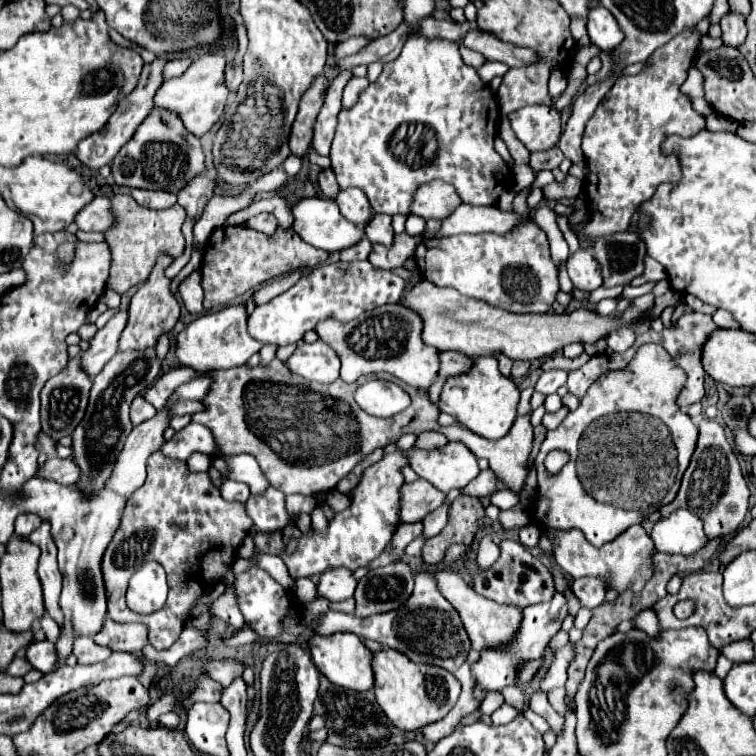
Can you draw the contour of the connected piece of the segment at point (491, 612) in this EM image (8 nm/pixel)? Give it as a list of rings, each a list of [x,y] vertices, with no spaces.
[[[444,568],[444,570],[438,570],[434,574],[434,580],[436,580],[436,586],[442,592],[442,596],[460,614],[460,618],[464,622],[464,628],[468,630],[468,636],[472,638],[472,648],[474,650],[482,650],[484,646],[498,646],[500,642],[508,642],[508,638],[512,636],[512,630],[516,630],[516,626],[520,626],[522,610],[518,606],[498,604],[494,600],[488,600],[488,598],[476,594],[474,588],[470,584],[466,584],[462,574]]]

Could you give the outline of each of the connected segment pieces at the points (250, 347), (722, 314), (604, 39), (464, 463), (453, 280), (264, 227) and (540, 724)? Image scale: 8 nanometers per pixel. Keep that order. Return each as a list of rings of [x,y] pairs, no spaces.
[[[242,304],[226,306],[218,312],[196,318],[176,336],[176,358],[180,366],[204,372],[204,370],[220,370],[246,364],[248,358],[262,348],[260,342],[254,342],[246,332],[246,320],[248,318]]]
[[[716,310],[716,312],[712,314],[712,318],[714,318],[714,322],[716,322],[720,328],[740,328],[738,322],[732,318],[732,314],[730,314],[728,310]]]
[[[604,6],[590,10],[590,14],[588,14],[588,36],[590,36],[592,44],[596,44],[598,48],[608,50],[608,52],[614,50],[624,38],[616,18]]]
[[[448,442],[448,446],[444,446],[444,448],[440,448],[440,450],[432,450],[432,452],[410,448],[410,450],[408,450],[408,456],[410,456],[410,466],[412,466],[412,470],[414,470],[420,478],[428,480],[434,488],[438,488],[438,490],[442,490],[442,492],[450,492],[450,490],[454,490],[454,488],[464,488],[464,486],[466,486],[470,480],[474,480],[474,478],[478,476],[478,472],[480,472],[476,456],[474,456],[464,444],[460,444],[460,442]]]
[[[534,220],[520,222],[506,234],[482,232],[424,240],[414,258],[422,278],[508,312],[548,312],[560,292],[558,268],[552,262],[548,238]]]
[[[256,214],[248,220],[248,228],[254,228],[254,230],[262,230],[264,234],[272,234],[272,230],[276,230],[276,220],[272,218],[272,214]]]
[[[526,710],[526,712],[524,712],[524,716],[526,716],[526,718],[528,718],[528,722],[530,722],[538,732],[542,732],[542,734],[550,728],[550,726],[548,726],[548,722],[546,722],[542,716],[538,716],[536,712],[532,712],[532,710]]]

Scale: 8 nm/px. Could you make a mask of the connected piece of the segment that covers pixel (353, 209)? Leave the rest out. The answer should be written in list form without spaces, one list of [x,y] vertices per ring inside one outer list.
[[[346,188],[346,190],[340,190],[338,198],[336,198],[338,206],[340,206],[340,212],[350,220],[354,222],[356,226],[364,228],[372,216],[372,206],[366,198],[366,194],[360,190],[360,188]]]

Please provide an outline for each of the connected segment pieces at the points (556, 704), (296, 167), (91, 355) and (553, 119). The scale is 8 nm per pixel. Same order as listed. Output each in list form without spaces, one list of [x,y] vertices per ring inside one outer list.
[[[554,688],[554,690],[550,690],[548,692],[548,700],[550,700],[550,704],[552,704],[552,708],[564,718],[564,714],[566,714],[566,704],[564,704],[564,696],[566,696],[566,692],[564,692],[564,688]]]
[[[291,154],[279,167],[279,169],[283,170],[287,173],[288,176],[296,175],[300,169],[302,168],[303,157],[298,157],[296,155]]]
[[[118,310],[108,324],[96,332],[96,336],[90,340],[90,348],[82,354],[82,366],[88,370],[88,374],[96,376],[106,362],[118,352],[118,338],[122,330],[128,324],[128,310]]]
[[[526,106],[508,118],[514,134],[530,152],[552,148],[562,132],[560,112],[554,106]]]

